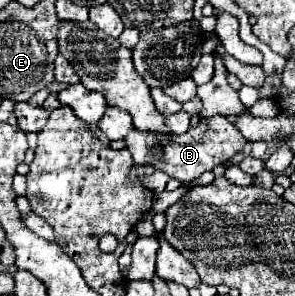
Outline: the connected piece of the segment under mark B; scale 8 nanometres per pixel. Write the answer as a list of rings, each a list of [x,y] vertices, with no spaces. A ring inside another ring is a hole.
[[[222,115],[200,119],[198,125],[190,127],[182,135],[174,133],[152,133],[152,131],[132,131],[130,137],[126,137],[126,149],[132,153],[134,163],[138,165],[152,165],[158,171],[168,173],[170,177],[178,181],[192,181],[200,177],[204,171],[212,171],[216,165],[224,165],[230,157],[240,153],[248,141],[242,137],[242,133]]]

